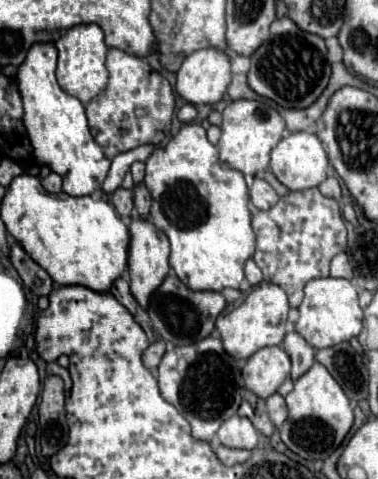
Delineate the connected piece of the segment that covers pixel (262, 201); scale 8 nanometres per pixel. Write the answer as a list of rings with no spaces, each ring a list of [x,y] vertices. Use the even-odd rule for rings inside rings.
[[[255,178],[253,186],[249,188],[249,196],[251,196],[253,206],[257,206],[259,210],[269,210],[279,200],[277,192],[263,178]]]

